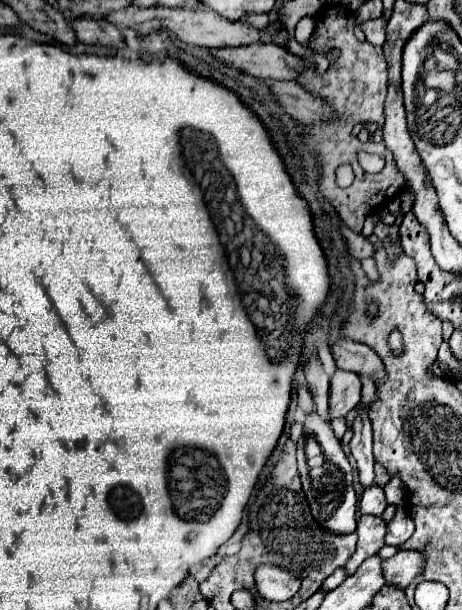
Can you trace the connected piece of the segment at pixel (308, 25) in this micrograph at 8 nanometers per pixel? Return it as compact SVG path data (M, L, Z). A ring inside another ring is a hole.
M306 16L303 17L295 28L295 38L302 45L307 46L311 35L315 29L315 17Z

